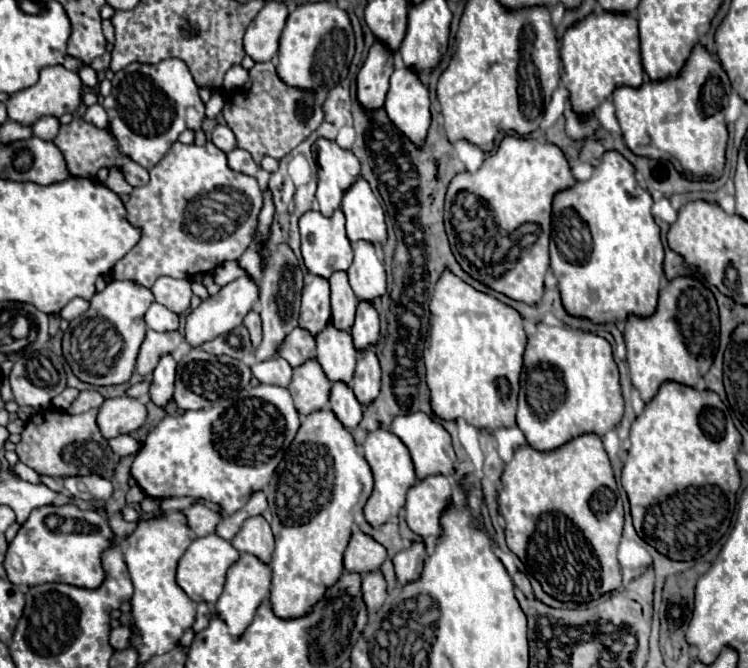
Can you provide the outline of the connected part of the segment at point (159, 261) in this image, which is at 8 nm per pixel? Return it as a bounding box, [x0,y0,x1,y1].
[113,141,263,287]

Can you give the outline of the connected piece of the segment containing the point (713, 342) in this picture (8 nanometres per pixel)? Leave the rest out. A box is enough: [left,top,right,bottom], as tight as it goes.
[623,275,721,403]

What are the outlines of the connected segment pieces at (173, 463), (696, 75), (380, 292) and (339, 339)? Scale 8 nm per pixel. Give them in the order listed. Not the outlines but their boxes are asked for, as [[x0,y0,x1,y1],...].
[[131,385,301,515],[611,45,731,179],[349,241,387,303],[317,323,357,383]]

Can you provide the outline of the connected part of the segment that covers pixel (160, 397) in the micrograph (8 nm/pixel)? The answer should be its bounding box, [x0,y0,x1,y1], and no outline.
[151,355,175,407]

